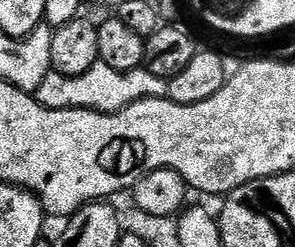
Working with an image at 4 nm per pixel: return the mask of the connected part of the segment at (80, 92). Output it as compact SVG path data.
M97 61L94 67L90 67L90 71L77 77L67 77L55 71L48 73L46 79L42 79L42 87L38 87L34 96L39 105L45 105L51 109L93 109L99 113L116 113L130 103L141 101L147 97L167 97L168 83L165 78L150 75L150 71L143 67L134 71L114 71L114 67L106 67L106 63Z

